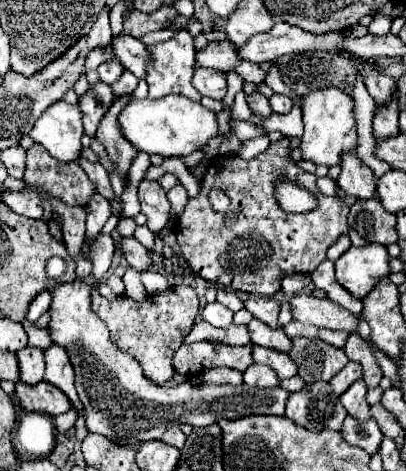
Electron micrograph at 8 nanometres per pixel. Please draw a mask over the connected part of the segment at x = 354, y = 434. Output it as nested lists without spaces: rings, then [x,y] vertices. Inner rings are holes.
[[[347,416],[341,434],[349,444],[359,446],[359,448],[367,450],[369,454],[375,454],[379,450],[381,440],[383,440],[383,434],[373,418],[369,422],[359,422],[359,420]]]

